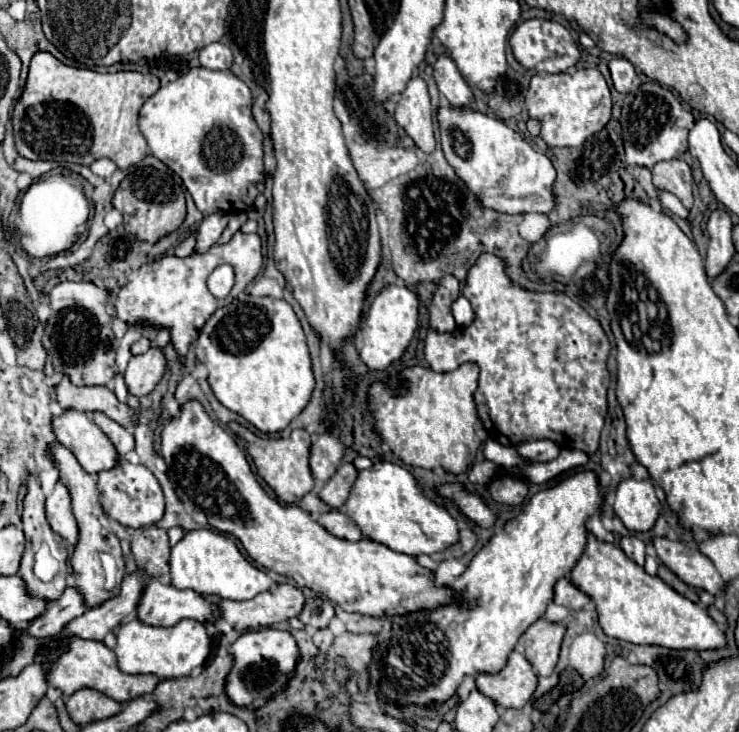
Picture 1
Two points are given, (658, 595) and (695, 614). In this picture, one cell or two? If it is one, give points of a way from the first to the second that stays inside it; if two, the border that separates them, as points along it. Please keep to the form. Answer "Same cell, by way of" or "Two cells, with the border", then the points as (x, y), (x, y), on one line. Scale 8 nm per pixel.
Same cell, by way of (677, 606)

